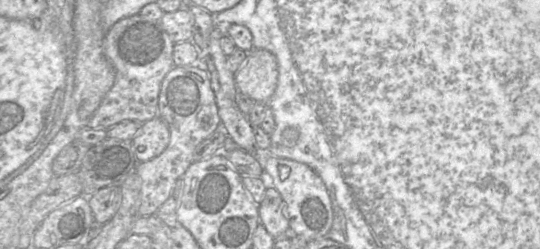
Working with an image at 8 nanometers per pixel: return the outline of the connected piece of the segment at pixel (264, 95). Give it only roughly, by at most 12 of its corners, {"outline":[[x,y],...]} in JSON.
{"outline":[[253,48],[235,73],[238,92],[268,103],[279,79],[276,56]]}

